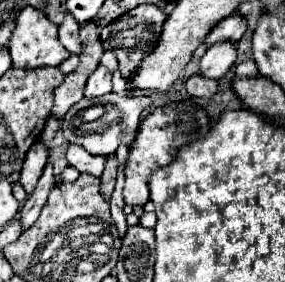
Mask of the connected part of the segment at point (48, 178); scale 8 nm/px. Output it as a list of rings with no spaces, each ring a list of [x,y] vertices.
[[[49,160],[47,166],[45,166],[45,170],[43,170],[43,174],[41,174],[41,178],[39,178],[39,182],[37,182],[37,186],[35,186],[35,190],[33,190],[33,194],[31,194],[31,196],[25,200],[25,204],[23,204],[23,210],[21,210],[23,228],[29,228],[29,226],[37,220],[37,216],[39,216],[41,208],[45,206],[47,196],[49,196],[49,192],[51,192],[53,186],[55,186],[53,162]]]

